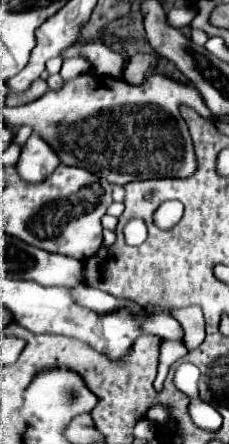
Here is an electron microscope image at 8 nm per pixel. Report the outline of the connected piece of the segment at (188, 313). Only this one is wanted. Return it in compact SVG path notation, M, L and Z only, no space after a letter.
M184 307L172 313L172 317L176 317L184 329L184 345L188 351L192 351L194 347L198 347L204 341L204 319L198 311L198 307Z

